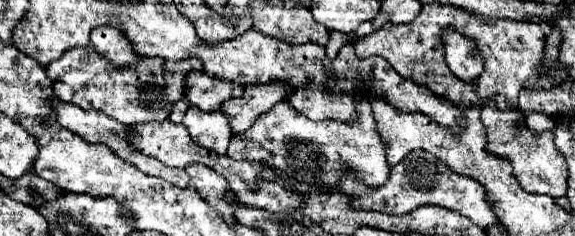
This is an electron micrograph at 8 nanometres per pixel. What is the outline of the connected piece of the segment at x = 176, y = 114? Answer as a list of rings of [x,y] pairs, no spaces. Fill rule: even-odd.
[[[179,99],[179,101],[173,105],[169,119],[174,123],[181,123],[181,121],[183,121],[183,115],[185,115],[185,111],[189,109],[189,106],[189,103],[187,103],[185,99]]]

